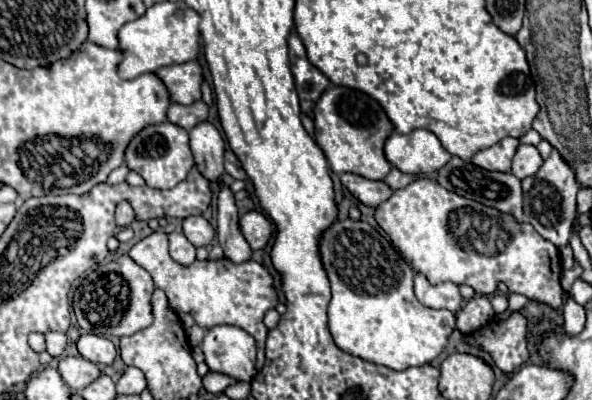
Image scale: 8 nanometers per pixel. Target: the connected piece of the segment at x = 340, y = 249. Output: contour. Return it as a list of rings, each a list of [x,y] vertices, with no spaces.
[[[336,220],[322,232],[320,258],[332,286],[332,300],[328,304],[330,334],[336,346],[352,356],[382,364],[392,370],[406,370],[410,366],[422,366],[432,362],[446,346],[448,336],[456,326],[456,318],[448,310],[432,310],[422,306],[412,290],[414,270],[396,252],[392,242],[376,228],[362,220]]]

